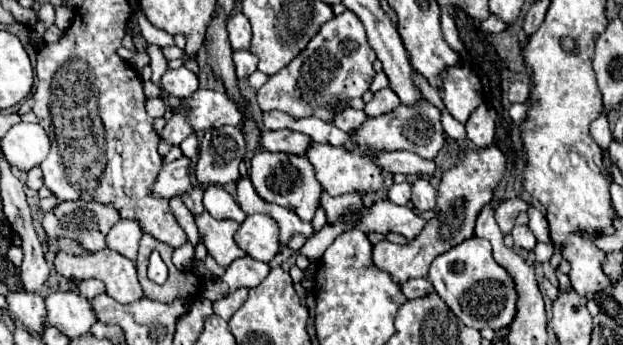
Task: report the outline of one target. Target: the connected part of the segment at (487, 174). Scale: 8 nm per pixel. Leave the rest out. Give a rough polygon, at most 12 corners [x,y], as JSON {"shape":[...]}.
{"shape":[[497,147],[465,151],[441,177],[435,219],[407,245],[379,241],[395,283],[473,237],[505,171]]}

